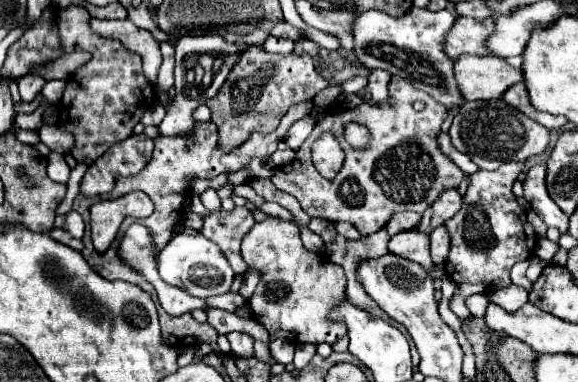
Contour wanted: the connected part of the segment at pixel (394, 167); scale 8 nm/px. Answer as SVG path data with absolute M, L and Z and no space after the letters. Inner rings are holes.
M399 75L391 77L391 99L383 103L361 103L353 109L339 107L341 103L331 103L315 125L313 133L297 151L295 163L277 169L273 175L273 185L281 191L293 195L309 217L327 219L331 223L351 223L363 237L379 231L391 215L399 211L423 213L447 187L459 187L465 173L439 149L437 137L441 133L441 123L447 117L443 105L439 105L431 95L415 89ZM423 101L425 109L415 111L413 103ZM349 121L365 125L369 129L369 143L365 149L351 147L343 131ZM333 131L345 149L345 163L339 175L329 181L317 173L311 165L311 145L323 133Z

